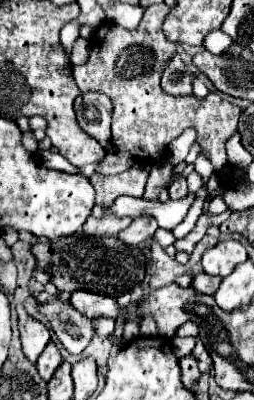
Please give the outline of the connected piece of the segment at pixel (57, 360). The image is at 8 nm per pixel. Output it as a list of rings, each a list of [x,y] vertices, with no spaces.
[[[50,342],[50,344],[44,348],[44,354],[38,358],[36,370],[38,370],[38,374],[42,376],[42,380],[48,382],[48,380],[52,378],[54,370],[56,370],[60,364],[62,364],[60,352],[58,352],[58,348],[54,346],[54,342]]]

